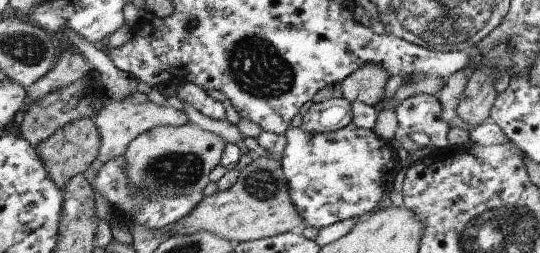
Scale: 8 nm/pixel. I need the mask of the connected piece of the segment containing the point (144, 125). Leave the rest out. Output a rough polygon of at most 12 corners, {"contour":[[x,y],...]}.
{"contour":[[105,99],[92,115],[98,160],[125,152],[142,132],[181,126],[168,106]]}

